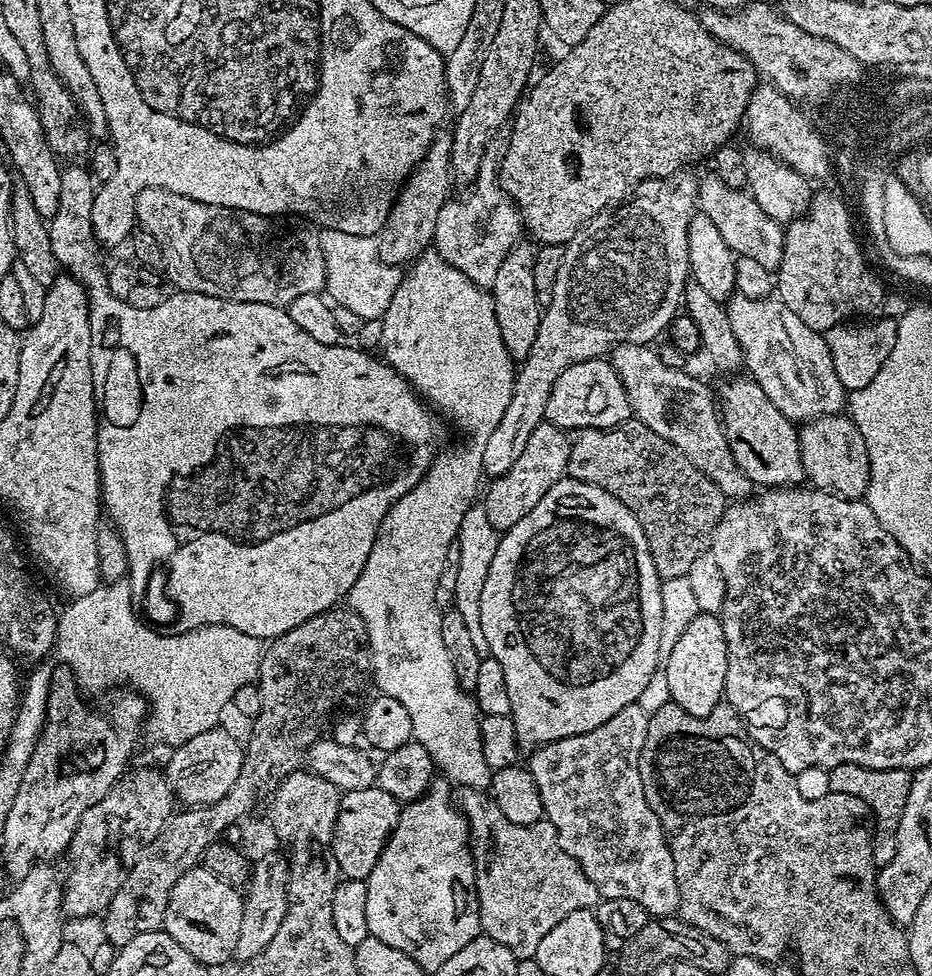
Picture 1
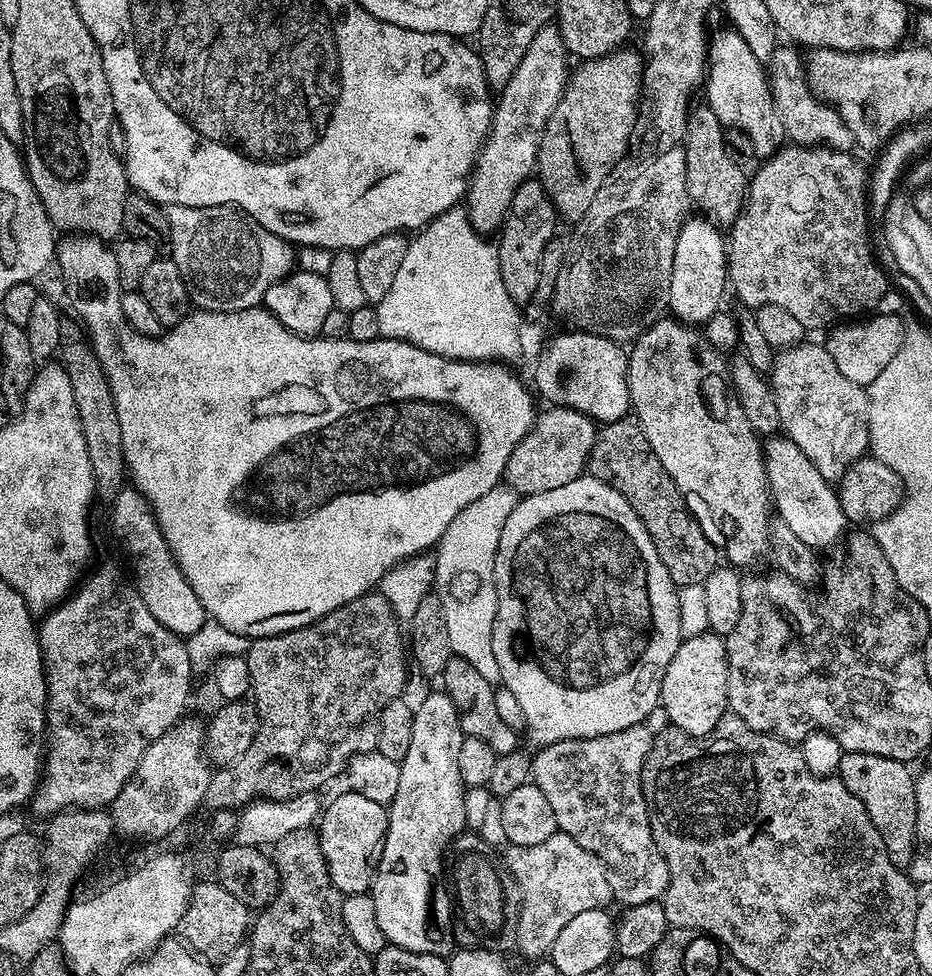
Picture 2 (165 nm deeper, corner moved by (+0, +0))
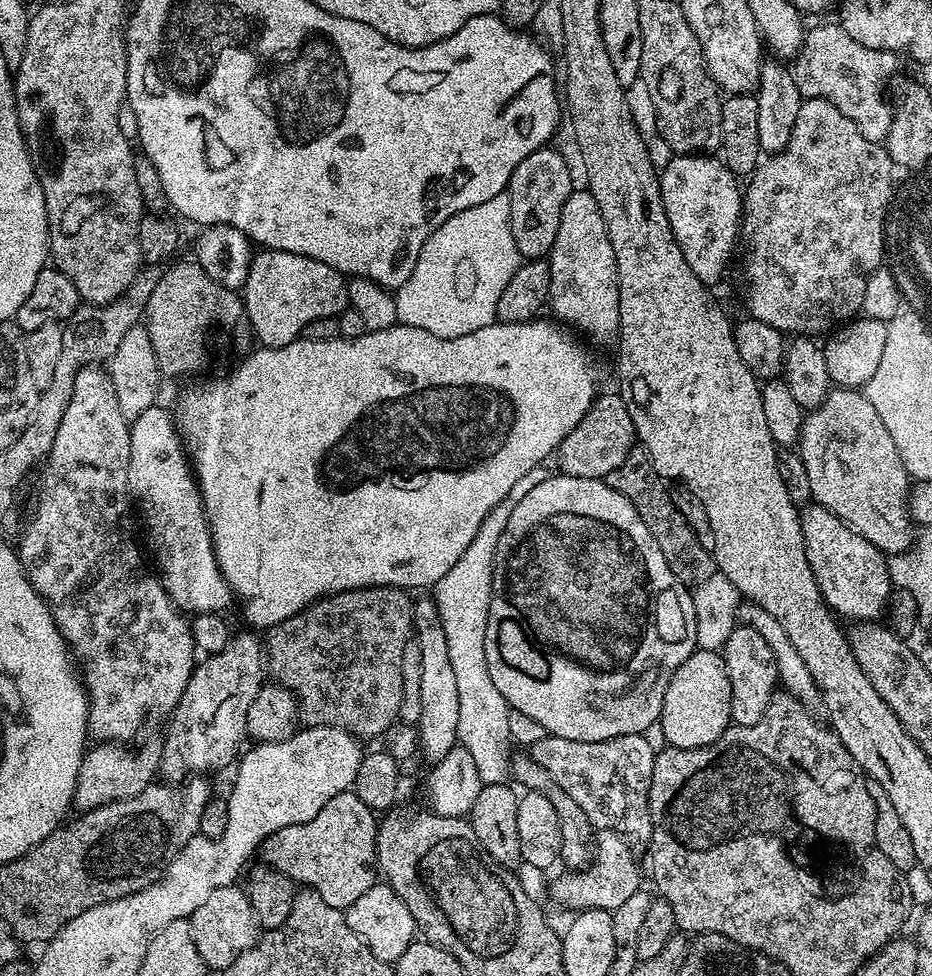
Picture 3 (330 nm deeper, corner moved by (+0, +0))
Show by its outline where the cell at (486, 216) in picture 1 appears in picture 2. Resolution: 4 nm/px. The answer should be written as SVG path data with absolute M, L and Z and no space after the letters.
M549 22L538 30L510 82L500 90L493 109L491 130L476 160L466 193L466 211L477 232L492 234L503 225L518 186L533 175L540 137L550 114L561 100L570 75L568 63L570 57L560 29Z

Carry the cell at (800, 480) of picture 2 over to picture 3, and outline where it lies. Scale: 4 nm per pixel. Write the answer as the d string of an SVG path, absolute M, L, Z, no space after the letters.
M813 503L805 507L800 513L800 525L804 535L804 545L806 546L806 558L810 562L810 570L816 576L816 581L820 584L820 593L824 595L824 603L832 609L837 617L848 622L876 622L879 617L885 615L890 604L890 597L894 592L894 585L888 573L888 560L885 553L881 552L866 538L862 538L842 518L830 514L822 505Z

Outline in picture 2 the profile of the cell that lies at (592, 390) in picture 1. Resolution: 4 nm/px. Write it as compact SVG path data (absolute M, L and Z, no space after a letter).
M571 331L554 337L545 346L536 364L535 391L540 391L549 405L573 408L597 422L625 419L632 402L628 389L628 352L608 336Z

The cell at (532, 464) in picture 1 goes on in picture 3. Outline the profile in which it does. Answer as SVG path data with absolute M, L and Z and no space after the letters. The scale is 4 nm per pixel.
M601 391L582 418L582 422L578 422L578 426L574 426L570 434L566 434L566 438L554 453L554 460L560 463L559 471L565 476L604 480L610 474L610 470L618 470L618 466L626 462L636 443L634 422L619 391Z

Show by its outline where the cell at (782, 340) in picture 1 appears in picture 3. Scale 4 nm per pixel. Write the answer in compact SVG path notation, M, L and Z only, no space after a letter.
M833 387L827 399L805 415L798 453L805 463L815 503L830 510L830 514L842 518L846 526L853 528L859 536L866 538L866 542L885 554L899 554L911 549L914 536L908 533L910 477L898 454L898 446L894 446L894 438L890 438L890 430L886 430L886 422L878 418L878 410L870 406L863 391L855 387Z

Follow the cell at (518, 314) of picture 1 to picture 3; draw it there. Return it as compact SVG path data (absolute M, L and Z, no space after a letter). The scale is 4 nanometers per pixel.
M552 146L534 150L534 154L522 158L522 162L518 162L518 170L514 170L506 191L510 198L510 230L514 234L514 242L518 246L521 257L525 261L547 257L554 246L554 234L558 234L558 222L562 218L566 198L570 198L570 194L574 191L572 172L568 169L563 154L555 152Z

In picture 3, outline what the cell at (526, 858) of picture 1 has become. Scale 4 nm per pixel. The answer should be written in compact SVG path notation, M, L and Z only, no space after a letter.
M605 828L599 829L594 836L594 855L587 866L572 870L565 880L556 884L556 892L564 900L572 900L571 907L576 910L601 908L603 912L611 912L613 908L622 906L630 894L641 891L640 868L636 865L633 845L618 832Z

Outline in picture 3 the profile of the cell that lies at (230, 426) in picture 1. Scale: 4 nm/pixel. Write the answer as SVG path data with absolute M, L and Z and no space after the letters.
M537 318L529 320L527 324L502 324L494 322L490 326L482 326L482 330L474 330L474 334L462 334L462 338L438 338L421 328L406 326L397 322L392 328L378 329L369 331L364 336L359 336L357 340L346 340L337 338L334 340L306 340L299 339L290 342L286 346L277 348L257 347L249 351L243 357L244 360L229 376L220 376L217 380L204 380L197 388L192 388L189 392L184 392L176 400L174 407L174 419L176 430L180 434L185 453L191 463L192 471L200 485L200 500L204 503L204 513L208 519L208 529L212 535L212 545L214 546L215 567L222 570L224 583L232 587L233 593L237 597L244 599L244 620L245 625L251 626L256 630L267 630L275 624L286 622L286 618L294 618L303 608L309 608L316 601L324 599L326 596L333 596L336 592L345 592L355 588L402 588L413 590L412 588L431 589L462 558L464 551L472 544L476 543L476 537L481 535L484 519L491 514L497 507L503 505L506 494L510 494L511 488L518 482L518 478L523 478L528 471L541 467L545 463L544 459L551 457L559 448L560 443L582 422L582 418L590 410L590 406L598 395L596 388L596 372L592 369L592 360L584 353L584 348L575 340L577 337L565 325L555 319Z

